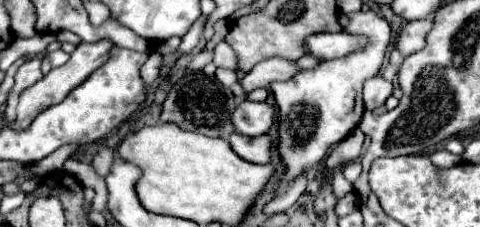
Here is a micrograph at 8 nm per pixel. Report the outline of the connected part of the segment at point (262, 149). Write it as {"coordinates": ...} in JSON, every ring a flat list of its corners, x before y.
{"coordinates":[[233,133,229,137,229,143,231,149,235,149,235,153,249,163,261,163,261,165,271,163,271,149,275,147,275,143,269,135,245,137,241,133]]}

